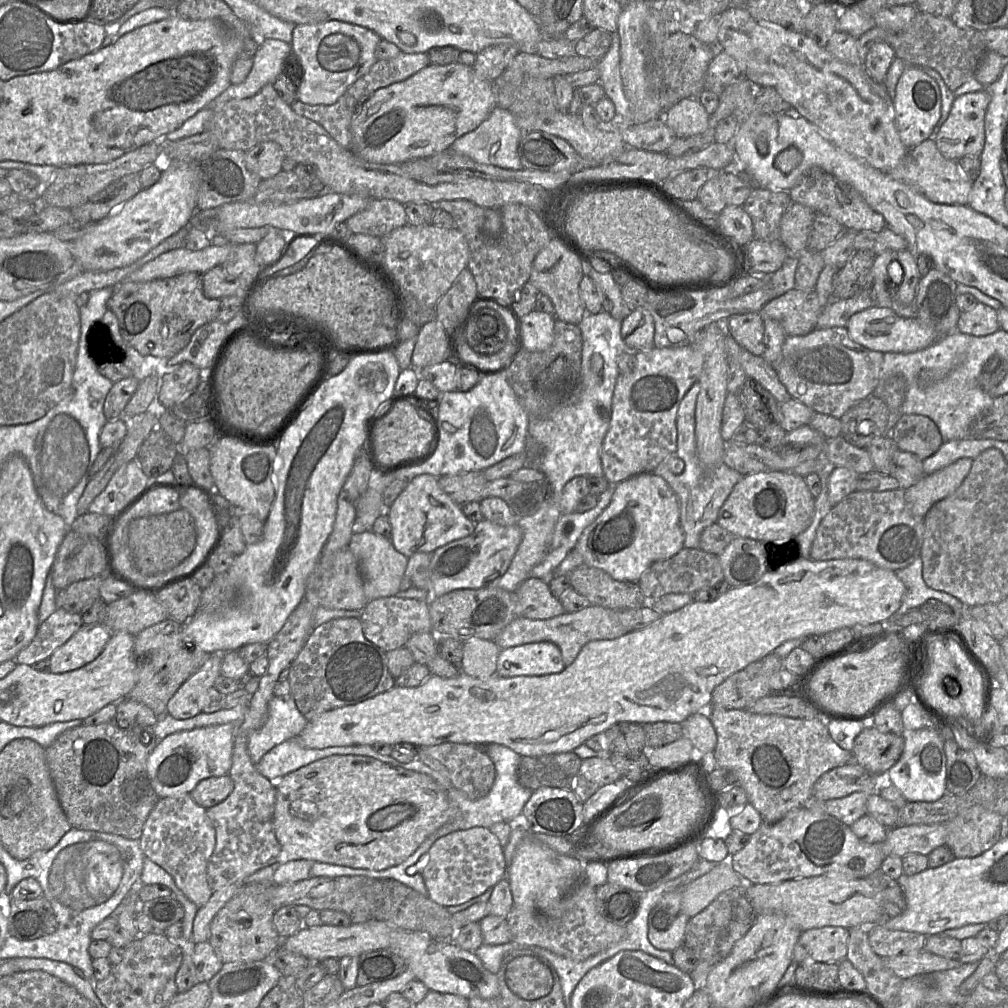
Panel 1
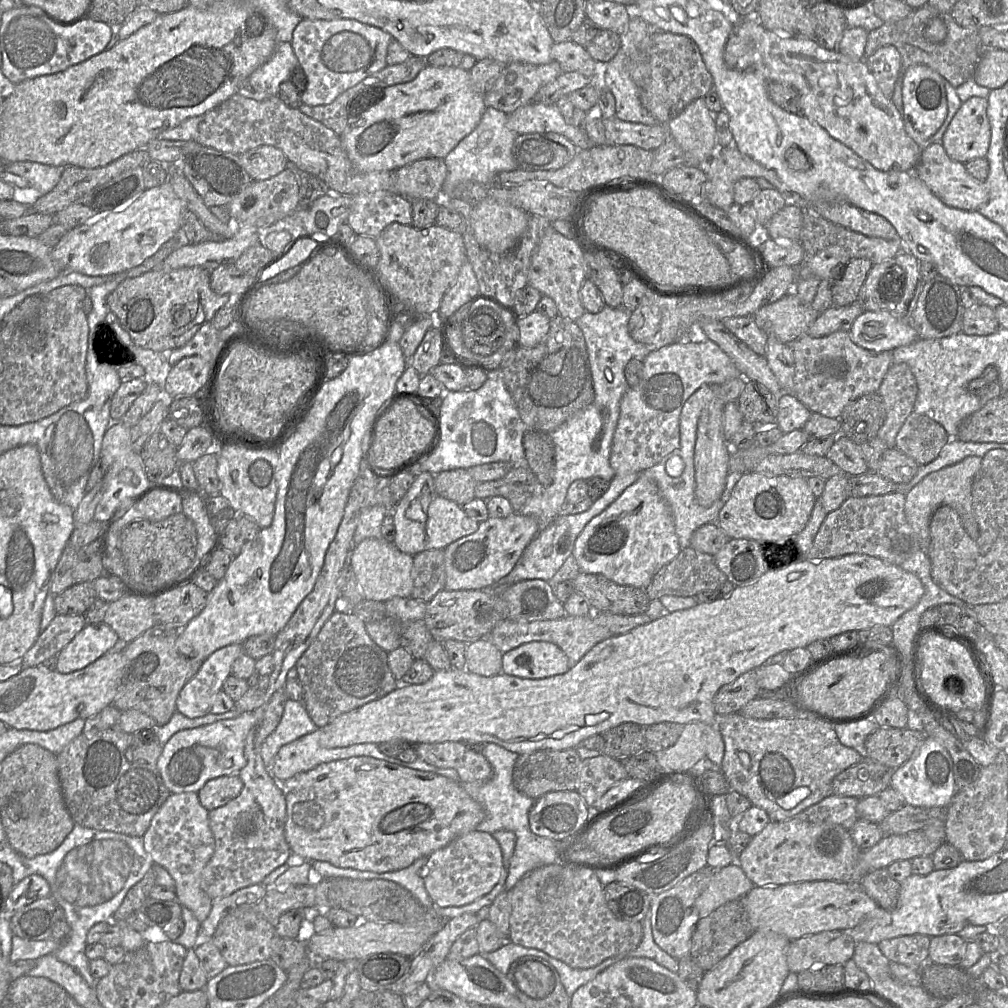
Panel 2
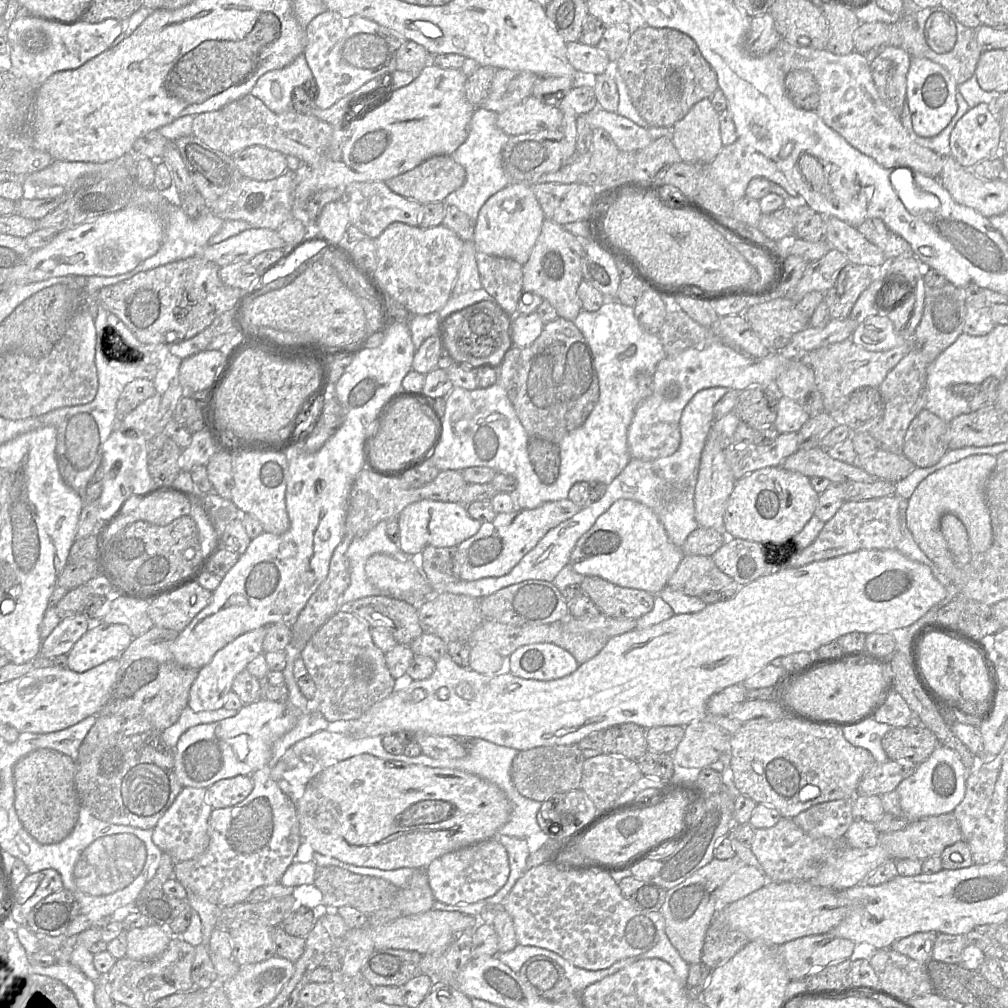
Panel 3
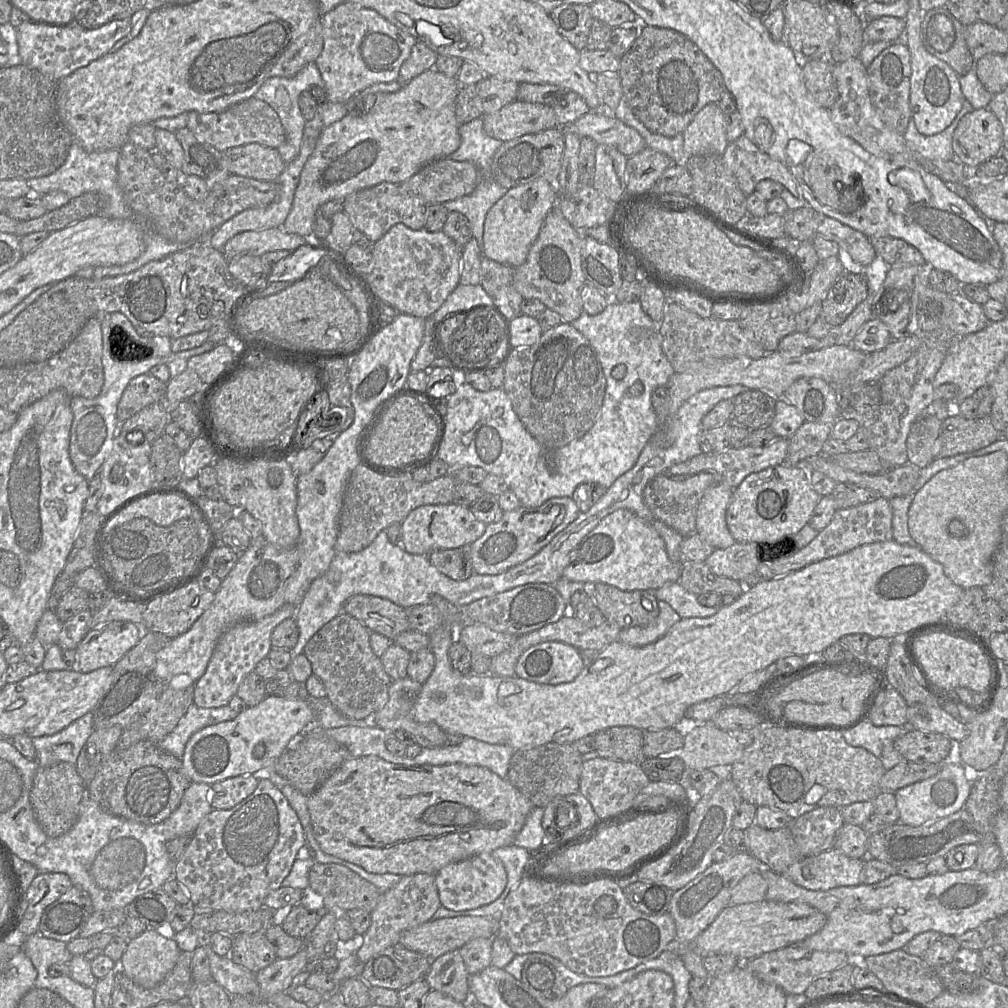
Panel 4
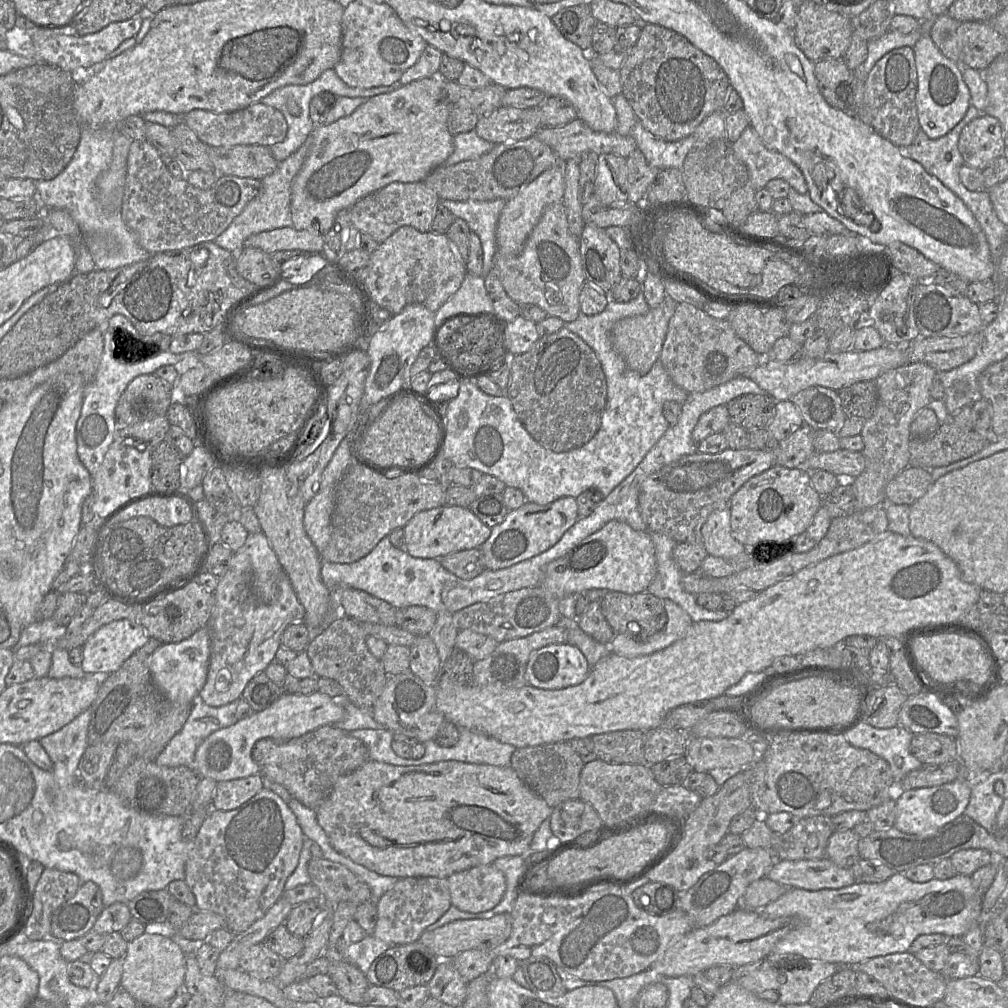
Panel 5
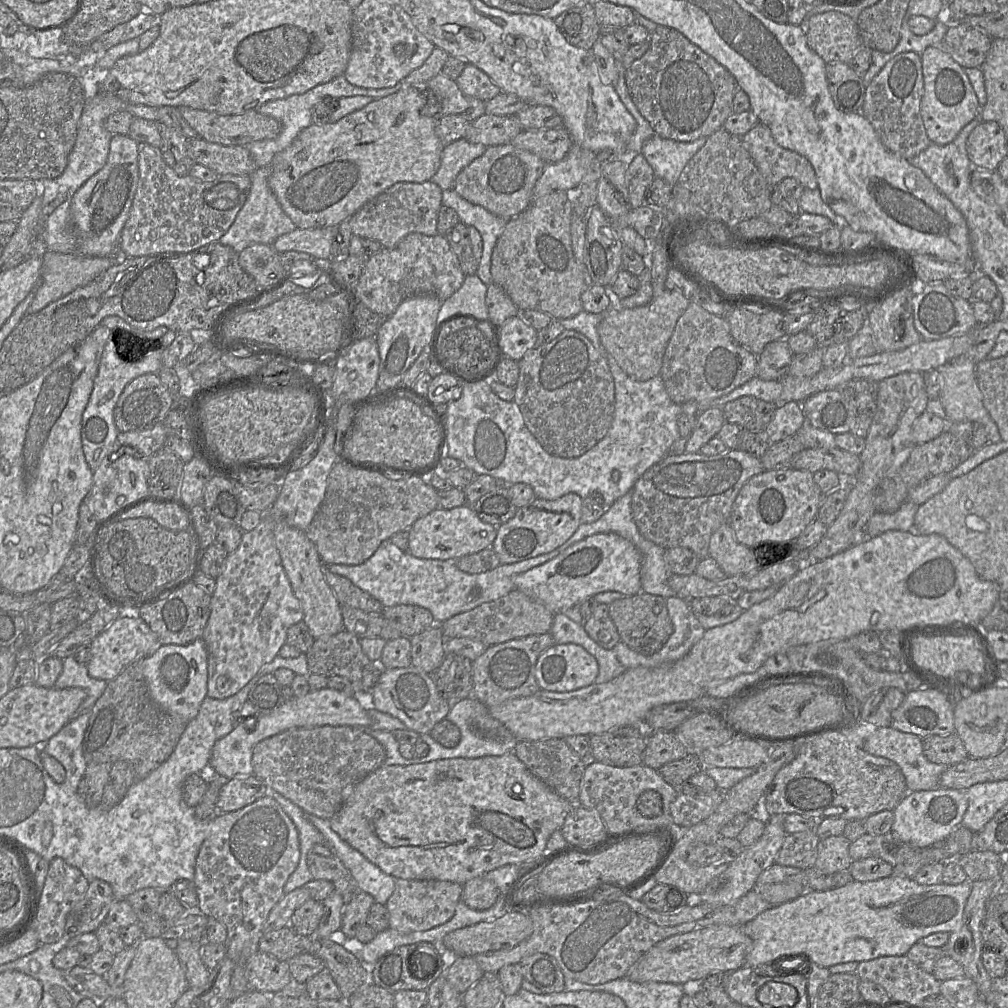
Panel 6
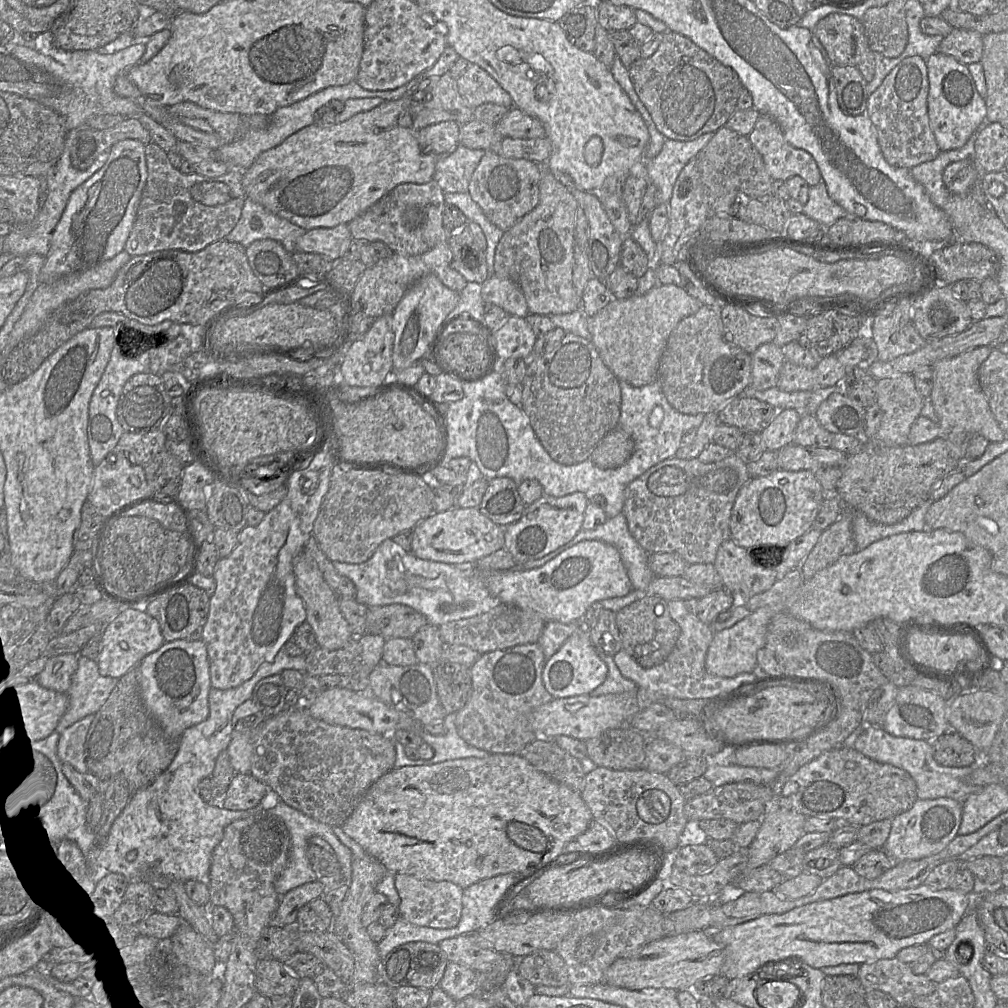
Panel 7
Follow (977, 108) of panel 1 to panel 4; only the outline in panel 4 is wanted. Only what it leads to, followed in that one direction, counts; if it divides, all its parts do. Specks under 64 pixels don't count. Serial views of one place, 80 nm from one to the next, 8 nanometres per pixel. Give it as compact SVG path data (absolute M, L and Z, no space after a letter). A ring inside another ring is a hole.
M988 107L974 109L957 125L952 136L952 148L958 161L968 169L975 169L1001 153L1001 123Z

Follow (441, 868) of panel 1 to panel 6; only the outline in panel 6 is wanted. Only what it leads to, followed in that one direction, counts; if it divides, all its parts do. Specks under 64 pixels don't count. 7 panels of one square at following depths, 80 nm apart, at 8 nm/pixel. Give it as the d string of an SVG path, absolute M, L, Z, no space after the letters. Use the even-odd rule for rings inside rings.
M485 876L472 878L462 884L462 901L473 910L490 908L499 896L497 884Z

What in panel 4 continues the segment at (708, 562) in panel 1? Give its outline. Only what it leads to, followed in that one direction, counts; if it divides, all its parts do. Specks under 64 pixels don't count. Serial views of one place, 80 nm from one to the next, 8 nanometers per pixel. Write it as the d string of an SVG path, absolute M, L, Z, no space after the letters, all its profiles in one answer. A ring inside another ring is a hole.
M683 561L678 582L696 595L716 592L732 594L737 598L746 590L742 582L715 574L705 562Z

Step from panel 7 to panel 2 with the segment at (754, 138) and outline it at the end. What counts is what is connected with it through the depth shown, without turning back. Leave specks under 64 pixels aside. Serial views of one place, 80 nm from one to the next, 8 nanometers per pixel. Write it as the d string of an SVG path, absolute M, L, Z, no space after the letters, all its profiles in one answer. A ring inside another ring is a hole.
M734 144L719 147L706 163L705 169L708 179L704 183L703 197L725 211L734 204L734 184L741 178L762 177L775 188L788 191L776 171L742 154Z

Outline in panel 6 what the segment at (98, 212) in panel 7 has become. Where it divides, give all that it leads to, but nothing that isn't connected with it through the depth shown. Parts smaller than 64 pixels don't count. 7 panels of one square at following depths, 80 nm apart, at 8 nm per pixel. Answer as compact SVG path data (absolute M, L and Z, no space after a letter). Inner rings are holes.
M113 135L106 164L74 193L71 200L70 211L77 239L76 253L93 257L115 256L138 181L138 142L127 135Z

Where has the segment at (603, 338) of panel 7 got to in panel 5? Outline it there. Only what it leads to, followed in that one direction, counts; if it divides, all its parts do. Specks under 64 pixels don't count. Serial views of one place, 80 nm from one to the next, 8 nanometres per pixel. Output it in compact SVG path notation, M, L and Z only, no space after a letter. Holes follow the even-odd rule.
M666 297L661 305L650 308L646 314L623 318L614 324L611 329L612 346L631 370L640 375L645 375L659 359L668 323L677 304L677 302Z

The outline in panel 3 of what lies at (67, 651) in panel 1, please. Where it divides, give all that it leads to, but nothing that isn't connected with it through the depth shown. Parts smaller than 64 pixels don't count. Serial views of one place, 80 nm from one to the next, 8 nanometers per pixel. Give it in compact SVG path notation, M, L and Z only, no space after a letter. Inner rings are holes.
M93 622L67 654L67 668L83 673L108 660L118 659L132 640L125 625Z

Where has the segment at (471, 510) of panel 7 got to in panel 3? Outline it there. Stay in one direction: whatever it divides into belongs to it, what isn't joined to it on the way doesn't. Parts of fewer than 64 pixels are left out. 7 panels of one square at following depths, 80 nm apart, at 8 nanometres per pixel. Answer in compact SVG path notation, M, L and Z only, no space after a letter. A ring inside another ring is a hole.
M421 500L406 506L397 517L399 526L398 546L408 556L419 556L428 546L456 548L474 536L482 523L473 519L461 503Z

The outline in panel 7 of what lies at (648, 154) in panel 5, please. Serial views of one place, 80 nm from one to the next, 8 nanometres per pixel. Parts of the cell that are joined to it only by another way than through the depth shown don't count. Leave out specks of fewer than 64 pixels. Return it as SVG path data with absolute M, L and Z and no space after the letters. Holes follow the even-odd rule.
M705 133L691 141L666 139L655 157L644 159L648 181L657 189L656 205L668 204L678 175L689 160L707 145L713 134Z

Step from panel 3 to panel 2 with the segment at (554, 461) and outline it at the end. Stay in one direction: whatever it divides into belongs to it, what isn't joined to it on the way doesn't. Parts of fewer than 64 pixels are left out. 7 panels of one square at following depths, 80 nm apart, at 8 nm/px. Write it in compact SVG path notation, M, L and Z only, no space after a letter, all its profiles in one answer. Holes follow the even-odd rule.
M527 429L523 448L528 467L544 487L550 486L554 477L555 448L549 433Z

